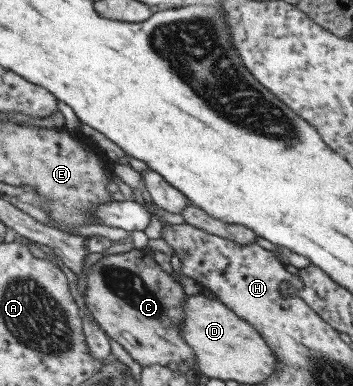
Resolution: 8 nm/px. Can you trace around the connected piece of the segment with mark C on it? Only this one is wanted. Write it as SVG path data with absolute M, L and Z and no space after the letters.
M133 248L126 253L112 253L98 259L89 268L86 275L86 289L84 289L84 303L98 326L112 341L115 341L137 364L142 366L160 365L169 363L188 363L190 368L195 367L195 356L186 342L180 336L180 321L184 319L182 303L187 295L180 284L165 272L154 260L150 249Z

